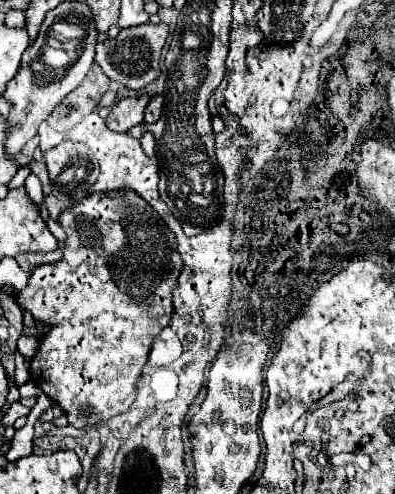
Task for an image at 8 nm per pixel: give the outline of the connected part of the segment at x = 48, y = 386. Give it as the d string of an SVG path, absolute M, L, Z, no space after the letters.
M130 190L128 192L110 192L110 194L90 194L80 204L76 204L76 206L68 208L66 212L62 212L58 222L66 232L64 256L54 264L42 264L36 270L32 270L28 286L24 290L20 290L20 294L18 294L18 302L20 302L22 308L26 308L34 316L34 320L40 320L40 322L50 326L50 332L40 340L40 348L38 348L36 356L32 358L30 378L34 380L36 386L42 388L42 392L52 402L56 402L66 412L66 418L68 418L70 426L86 428L86 426L96 424L98 420L106 420L106 418L112 418L116 414L126 412L132 406L132 402L136 400L136 384L138 384L138 378L140 378L140 374L142 374L142 370L148 362L152 342L170 324L170 318L172 318L172 312L174 312L172 292L176 288L176 280L178 280L180 270L182 270L182 258L176 250L174 234L168 230L164 220L138 194L134 194Z

